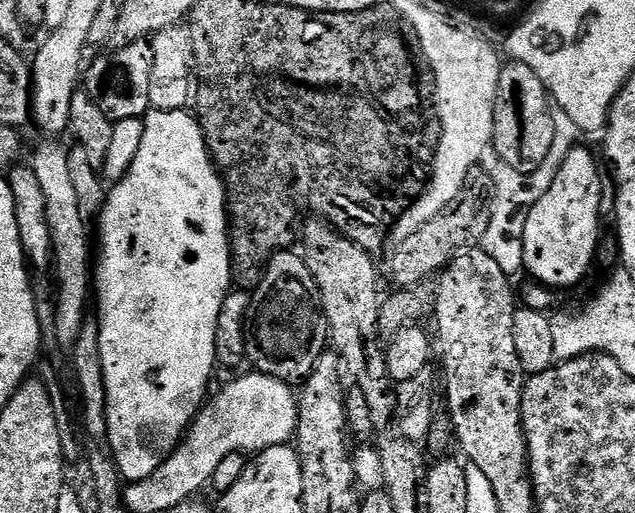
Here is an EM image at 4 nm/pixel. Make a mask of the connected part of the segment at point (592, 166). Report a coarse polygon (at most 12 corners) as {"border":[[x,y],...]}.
{"border":[[578,144],[534,204],[524,269],[573,286],[601,238],[601,170]]}

